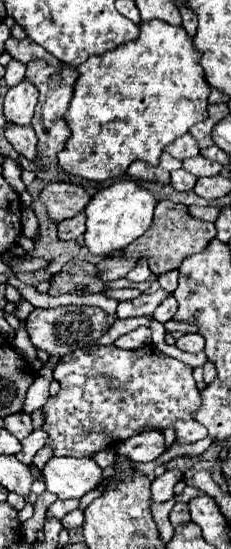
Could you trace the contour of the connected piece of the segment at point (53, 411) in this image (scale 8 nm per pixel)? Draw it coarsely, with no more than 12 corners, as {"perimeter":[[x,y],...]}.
{"perimeter":[[155,346],[73,350],[41,408],[53,456],[93,458],[151,426],[177,444],[193,368]]}

